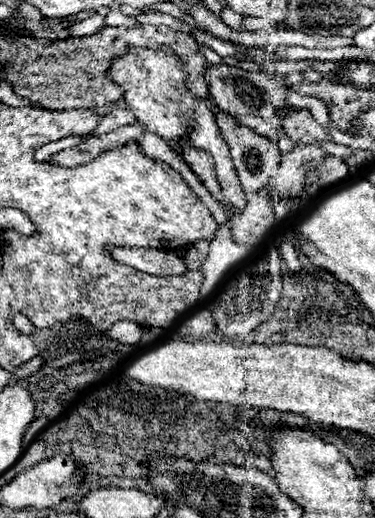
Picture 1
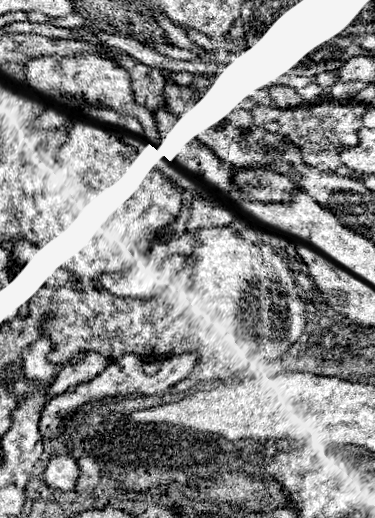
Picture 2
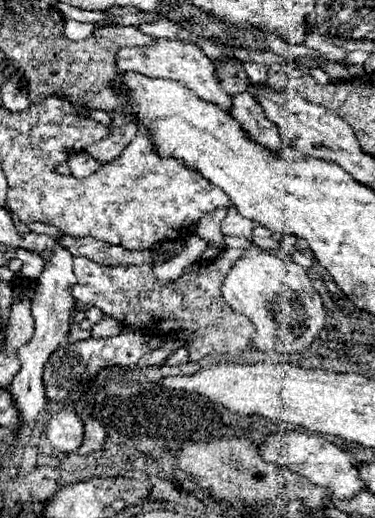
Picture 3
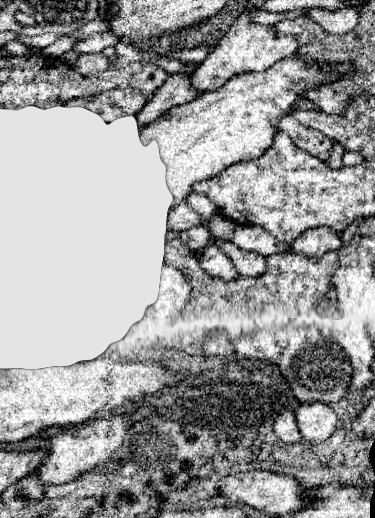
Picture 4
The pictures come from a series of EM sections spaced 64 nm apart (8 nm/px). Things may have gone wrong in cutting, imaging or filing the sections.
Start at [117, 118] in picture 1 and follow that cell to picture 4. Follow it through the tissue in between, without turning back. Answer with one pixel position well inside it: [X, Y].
[314, 142]

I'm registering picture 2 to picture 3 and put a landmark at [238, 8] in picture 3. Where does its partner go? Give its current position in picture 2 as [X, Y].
[153, 16]

